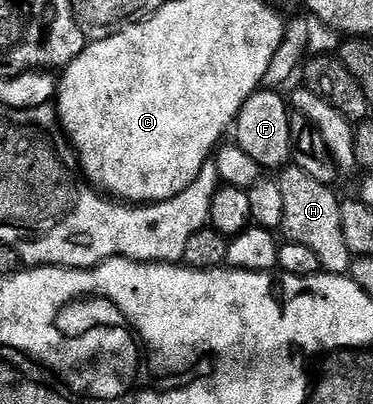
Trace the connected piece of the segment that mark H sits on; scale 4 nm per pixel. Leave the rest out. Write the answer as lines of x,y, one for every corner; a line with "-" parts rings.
286,167
277,174
277,192
282,192
282,225
286,228
286,237
292,241
300,241
316,251
316,259
320,259
322,269
328,273
349,274
352,254
345,242
344,227
341,226
342,201
322,181
317,181
306,169
290,169

